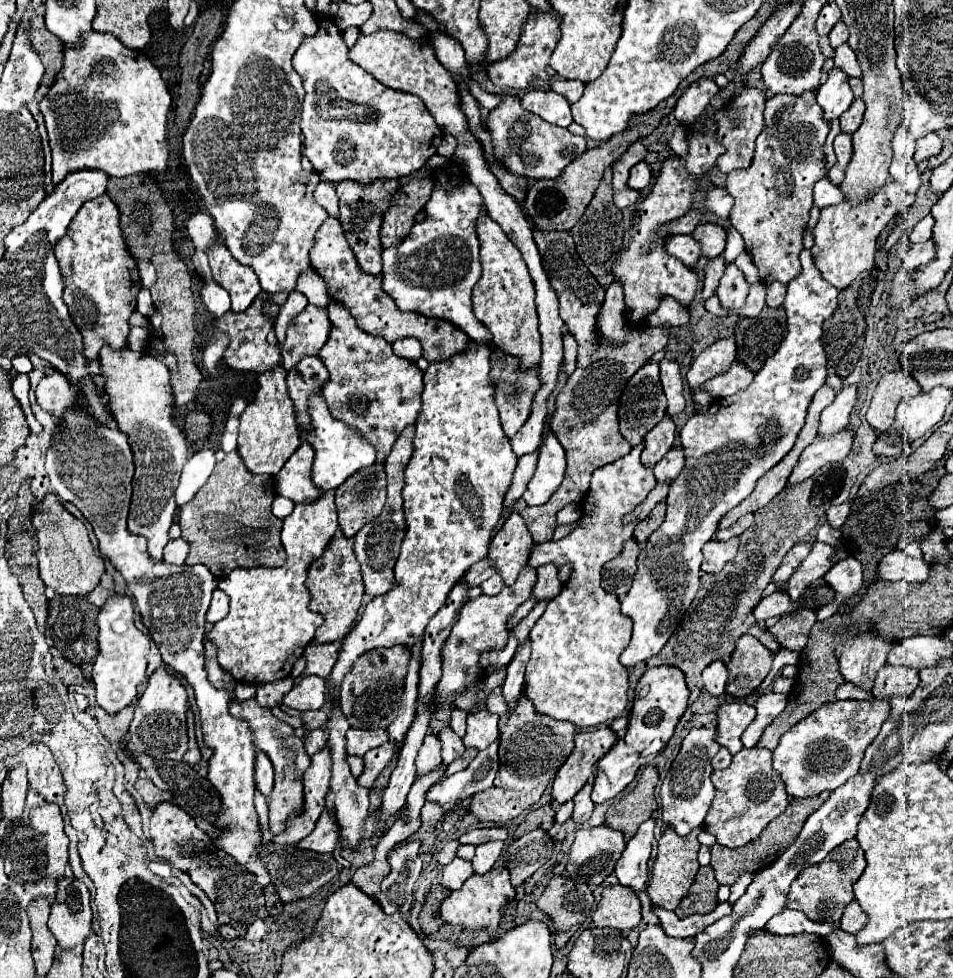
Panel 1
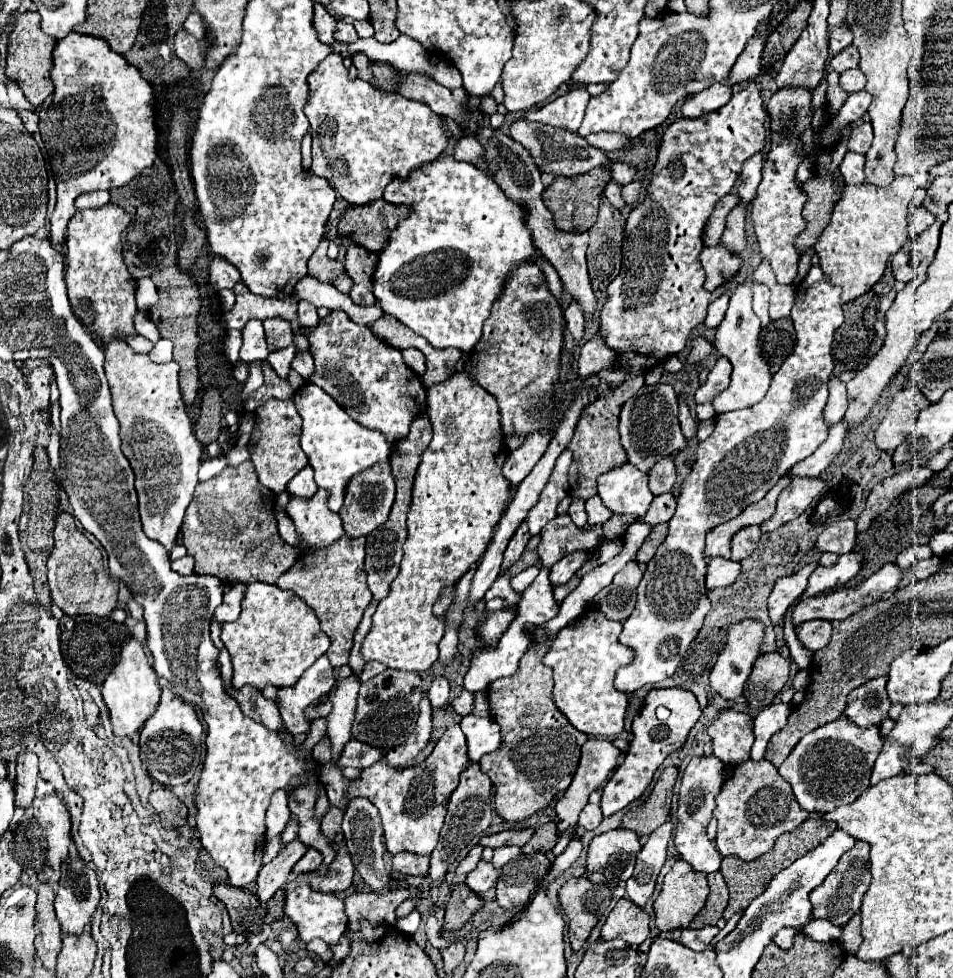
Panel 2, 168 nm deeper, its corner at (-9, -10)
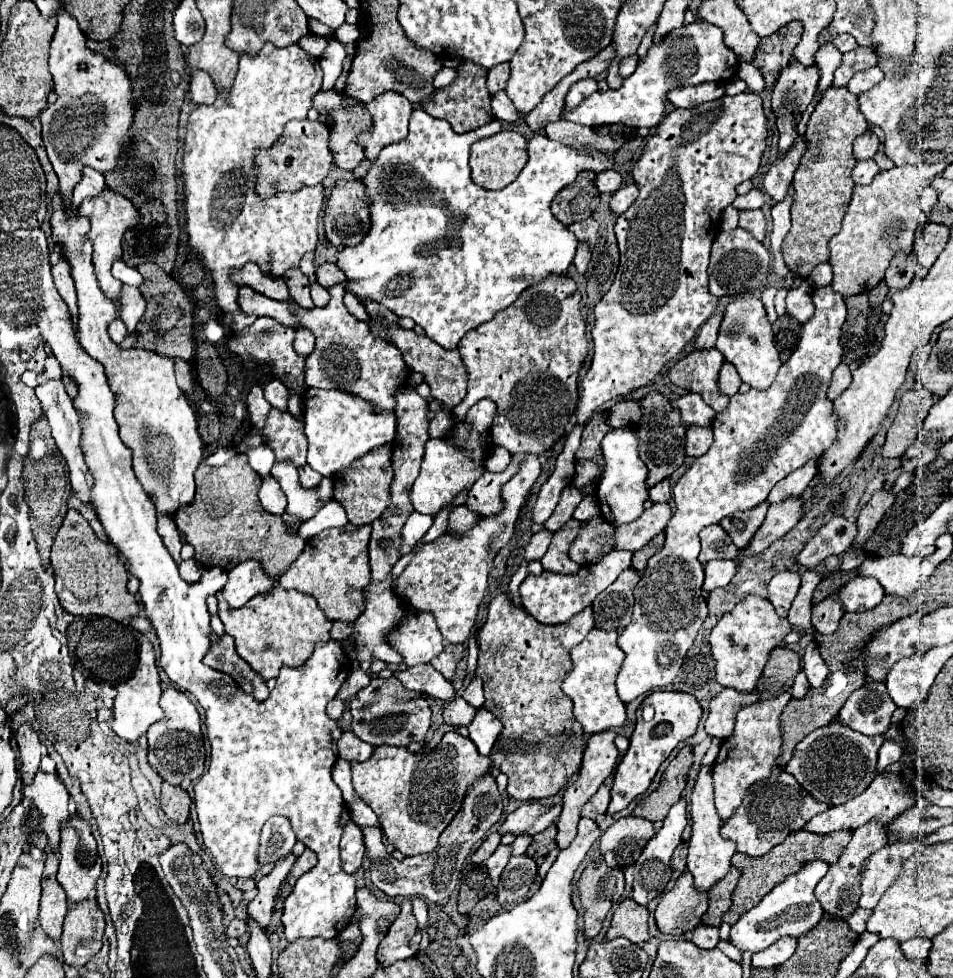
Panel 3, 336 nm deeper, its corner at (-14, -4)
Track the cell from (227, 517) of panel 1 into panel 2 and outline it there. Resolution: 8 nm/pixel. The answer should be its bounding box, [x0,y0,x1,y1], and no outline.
[181,461,297,583]

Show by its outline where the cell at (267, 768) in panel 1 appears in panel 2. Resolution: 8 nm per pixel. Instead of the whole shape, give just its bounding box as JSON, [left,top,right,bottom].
[265,791,291,841]

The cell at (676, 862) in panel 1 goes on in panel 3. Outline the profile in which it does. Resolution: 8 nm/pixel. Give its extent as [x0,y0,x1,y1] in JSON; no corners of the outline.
[656,871,708,935]

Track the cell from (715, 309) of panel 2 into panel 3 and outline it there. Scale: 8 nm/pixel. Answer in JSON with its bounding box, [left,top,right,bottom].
[696,313,724,349]

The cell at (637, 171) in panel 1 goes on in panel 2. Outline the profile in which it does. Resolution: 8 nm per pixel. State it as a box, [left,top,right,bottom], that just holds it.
[621,181,641,205]

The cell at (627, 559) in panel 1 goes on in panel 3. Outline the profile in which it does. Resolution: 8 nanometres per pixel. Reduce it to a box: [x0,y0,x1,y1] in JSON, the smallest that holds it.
[592,567,640,631]

